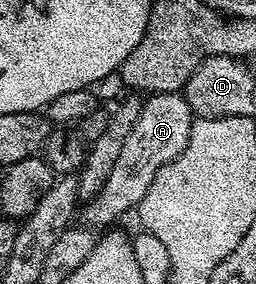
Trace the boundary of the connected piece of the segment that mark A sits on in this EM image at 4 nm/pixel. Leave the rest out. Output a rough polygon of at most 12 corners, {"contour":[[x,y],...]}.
{"contour":[[182,93],[154,94],[97,196],[91,228],[136,209],[153,176],[189,144]]}

